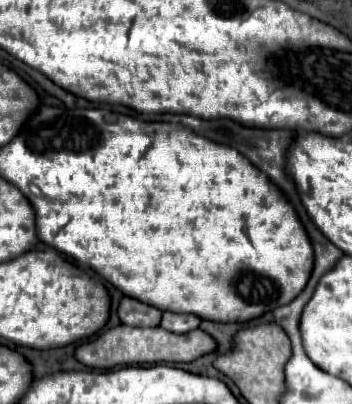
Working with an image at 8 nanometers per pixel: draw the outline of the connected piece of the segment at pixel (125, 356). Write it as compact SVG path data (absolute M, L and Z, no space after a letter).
M117 326L101 336L81 344L75 350L75 358L91 368L109 370L115 366L129 366L129 364L155 364L155 362L193 362L203 354L209 354L217 348L217 342L203 330L191 330L187 334L173 334L163 328L131 328L131 326Z

